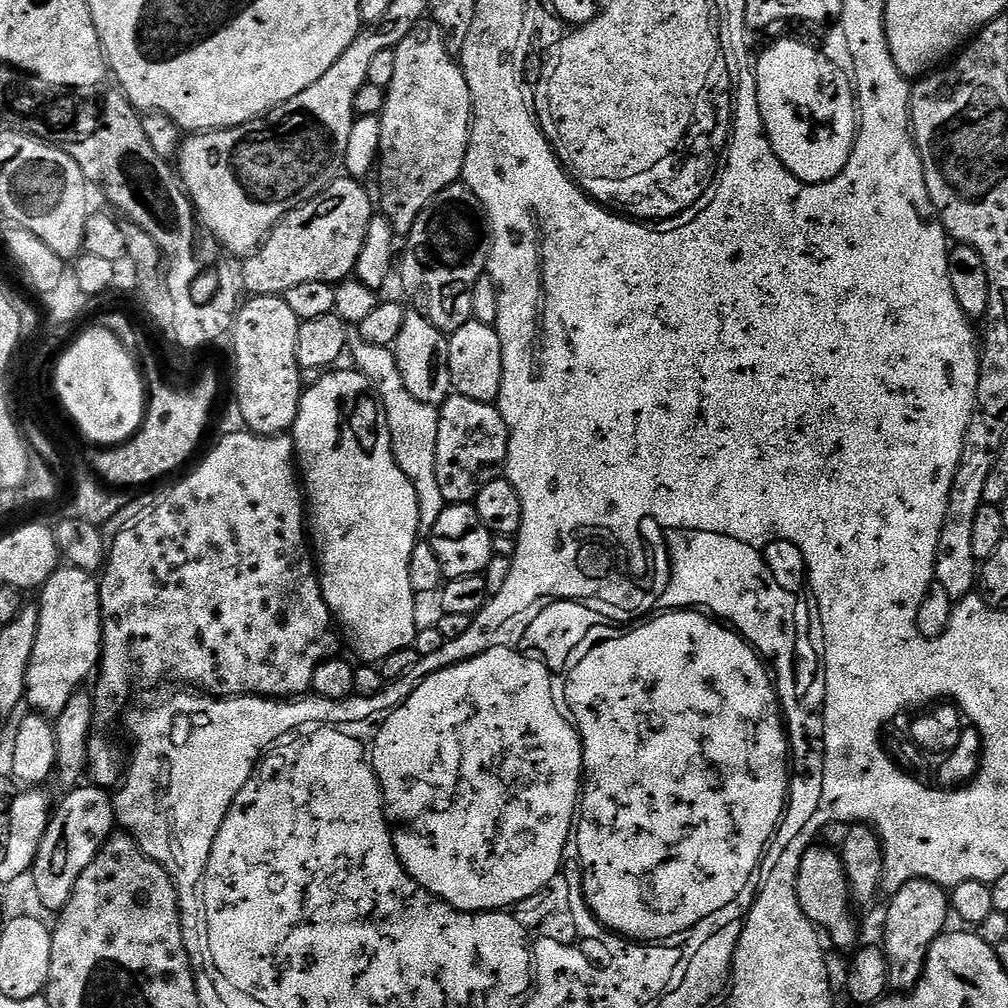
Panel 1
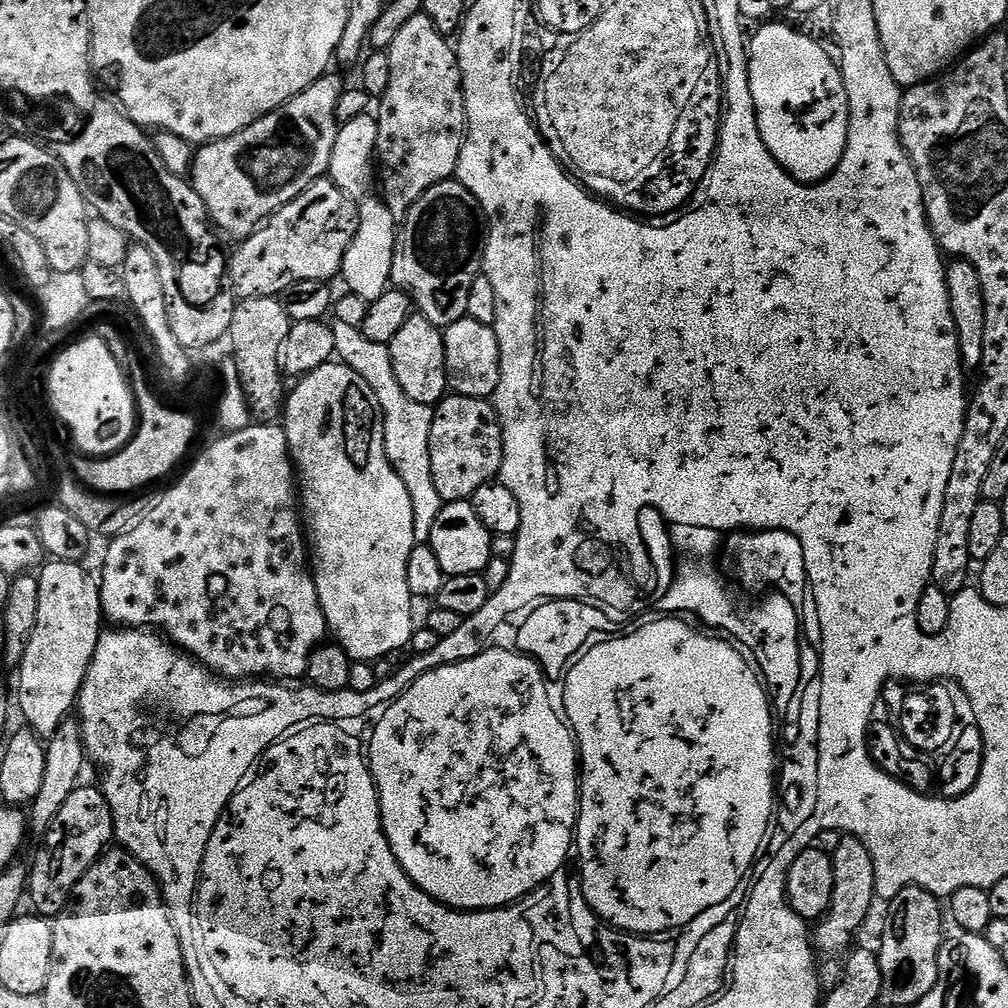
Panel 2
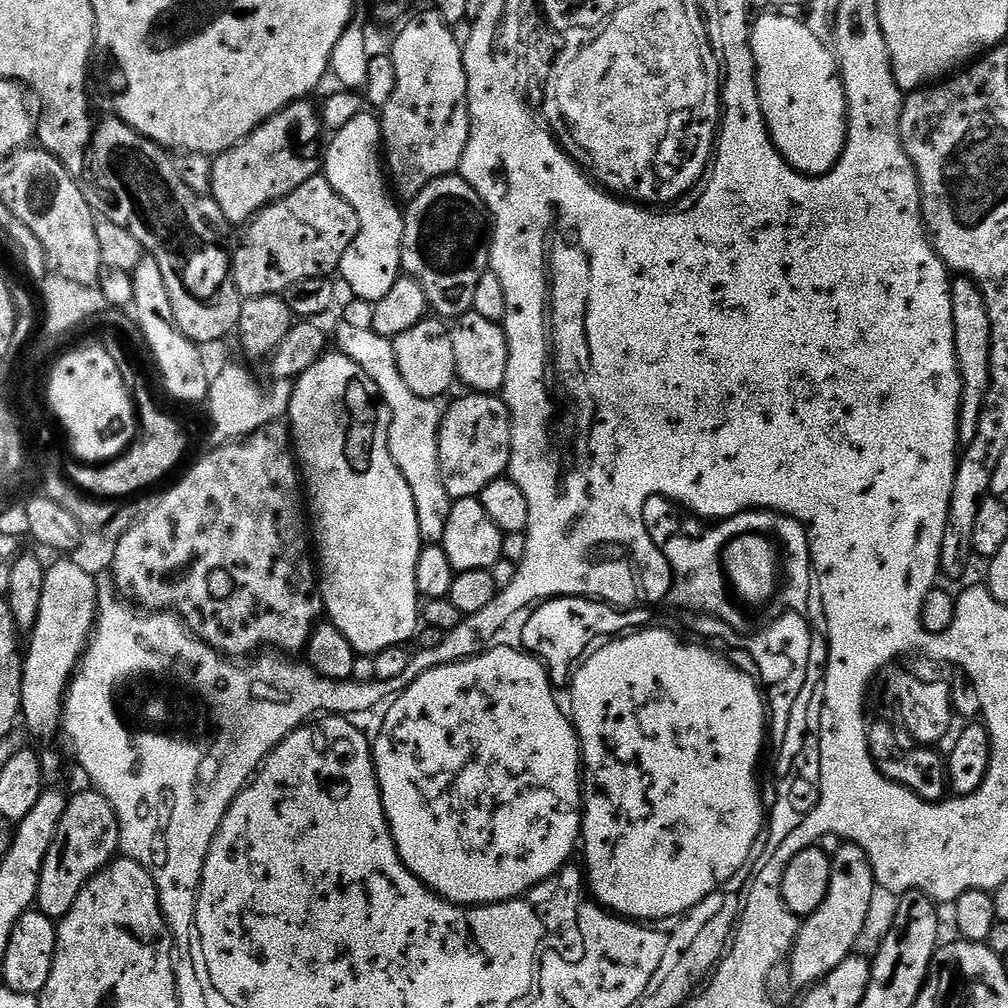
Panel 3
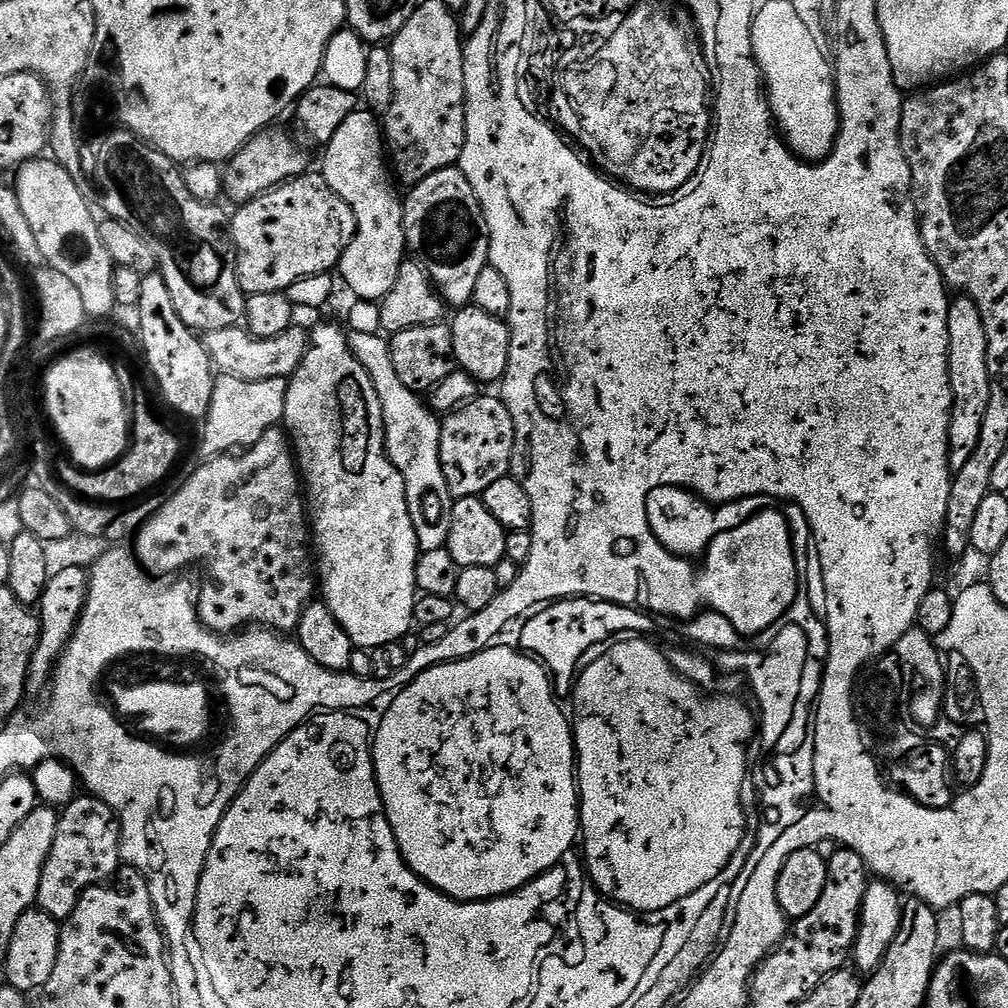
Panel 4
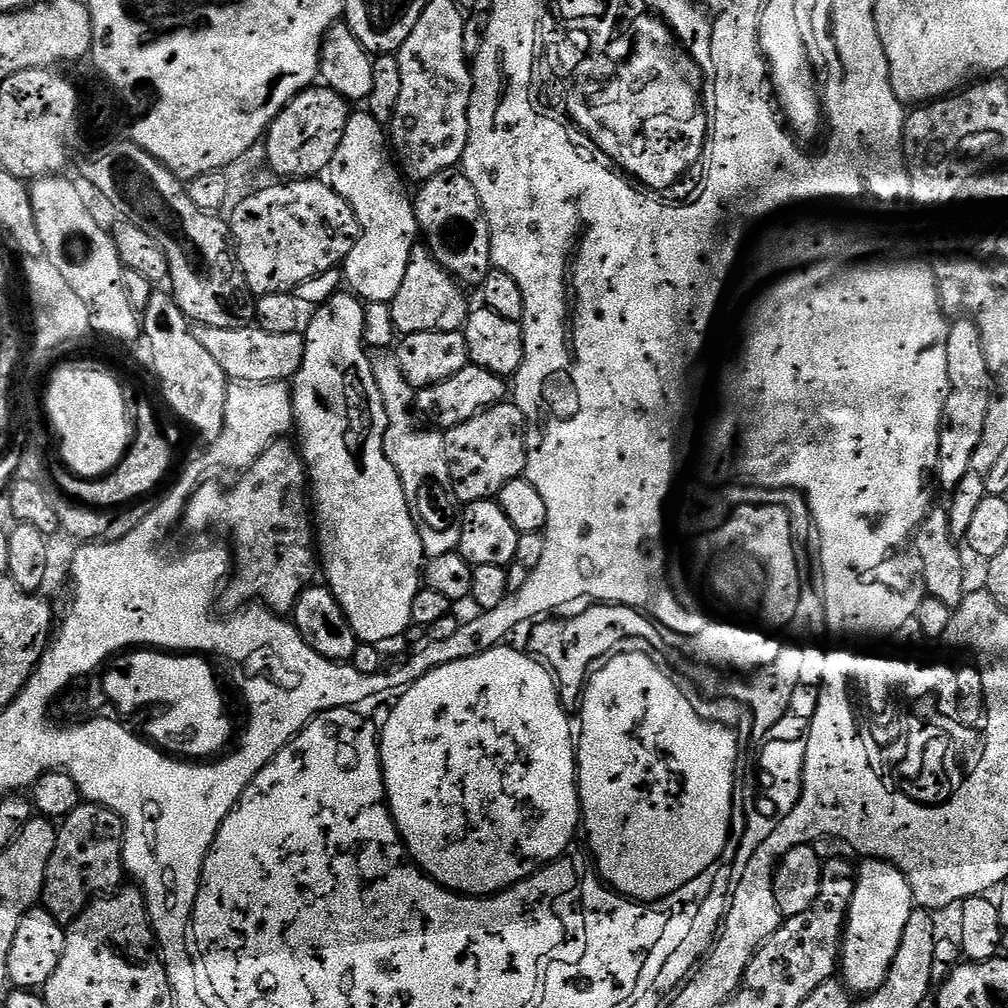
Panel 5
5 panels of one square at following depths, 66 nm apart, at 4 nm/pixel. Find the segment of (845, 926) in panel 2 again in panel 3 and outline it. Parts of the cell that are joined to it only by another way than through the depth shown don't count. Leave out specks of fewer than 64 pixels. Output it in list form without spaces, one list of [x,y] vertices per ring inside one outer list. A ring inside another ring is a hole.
[[[844,842],[838,854],[830,859],[830,890],[826,890],[822,906],[818,906],[814,914],[803,917],[800,933],[792,947],[792,955],[786,961],[788,976],[800,990],[807,990],[822,978],[826,978],[826,974],[830,974],[834,966],[840,965],[845,958],[857,951],[856,943],[868,924],[872,899],[878,893],[874,866],[862,846]]]

